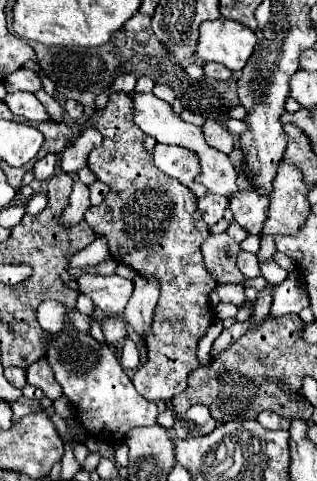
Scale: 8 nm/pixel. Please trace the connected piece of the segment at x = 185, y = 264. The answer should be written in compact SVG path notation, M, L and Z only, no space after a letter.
M117 91L109 97L107 105L99 111L95 111L87 125L97 129L103 135L103 143L89 153L89 169L95 173L99 181L109 185L109 193L105 201L97 207L89 207L85 213L85 221L93 229L95 235L101 235L107 239L109 253L117 263L133 267L139 275L157 279L159 281L159 303L155 307L155 319L151 325L151 333L147 333L145 345L149 349L147 363L137 369L133 375L135 389L149 401L171 401L175 395L187 389L187 375L197 369L201 363L197 359L197 345L201 337L207 333L209 325L215 321L215 311L209 303L209 293L215 289L215 277L211 277L203 265L201 255L201 243L209 237L207 223L199 215L197 209L197 197L193 191L185 185L181 185L177 179L171 179L169 175L163 175L153 165L153 147L155 139L151 135L143 133L129 113L129 93Z

